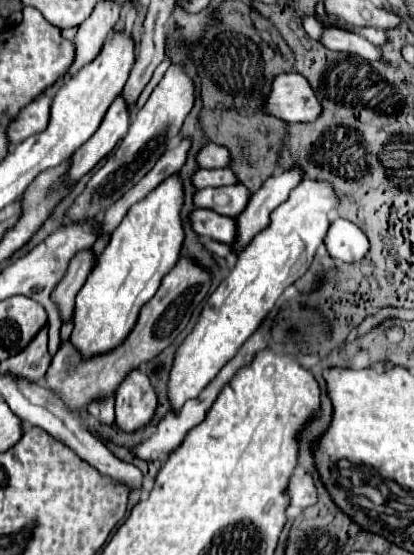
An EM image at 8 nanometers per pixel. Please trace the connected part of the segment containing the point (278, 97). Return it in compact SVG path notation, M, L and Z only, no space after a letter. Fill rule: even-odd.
M295 71L275 77L265 109L287 123L311 123L321 115L321 103L313 87Z

